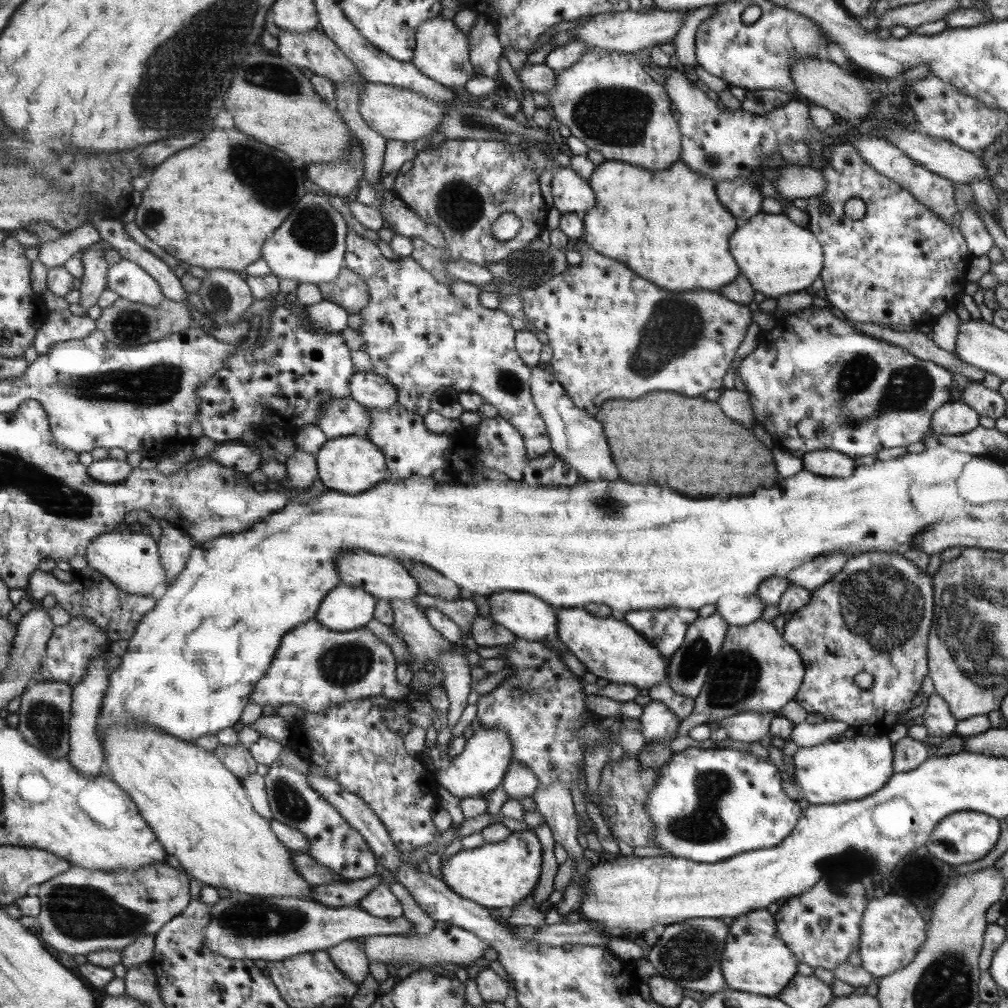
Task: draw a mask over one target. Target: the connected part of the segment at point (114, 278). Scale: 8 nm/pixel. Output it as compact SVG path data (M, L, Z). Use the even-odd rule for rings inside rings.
M122 258L110 269L109 288L129 302L159 307L165 301L159 281L136 261Z

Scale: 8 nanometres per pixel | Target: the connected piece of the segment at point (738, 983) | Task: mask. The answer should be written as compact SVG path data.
M760 908L740 915L729 926L726 947L722 953L721 969L728 989L777 997L798 974L799 960L778 936L774 917L768 909Z

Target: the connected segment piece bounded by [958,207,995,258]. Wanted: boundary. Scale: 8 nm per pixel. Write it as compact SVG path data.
M967 208L960 212L960 223L958 224L960 233L967 241L967 248L971 250L972 256L980 258L990 252L995 247L993 238L986 230L979 212Z

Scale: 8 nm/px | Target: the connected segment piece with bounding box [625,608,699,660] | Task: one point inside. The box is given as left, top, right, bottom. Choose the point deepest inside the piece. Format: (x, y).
(666, 629)

